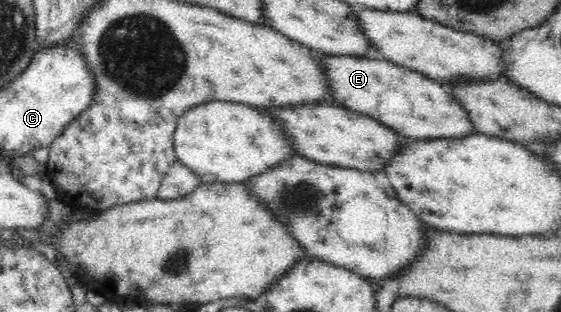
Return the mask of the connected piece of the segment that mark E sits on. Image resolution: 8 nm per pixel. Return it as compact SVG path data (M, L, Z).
M320 53L319 60L321 60L323 70L330 80L331 99L336 105L345 106L351 111L371 116L401 136L417 141L419 139L441 139L441 137L457 138L471 135L476 130L469 120L470 112L463 108L463 104L451 92L448 92L448 88L431 82L418 71L391 63L380 56L355 57Z

